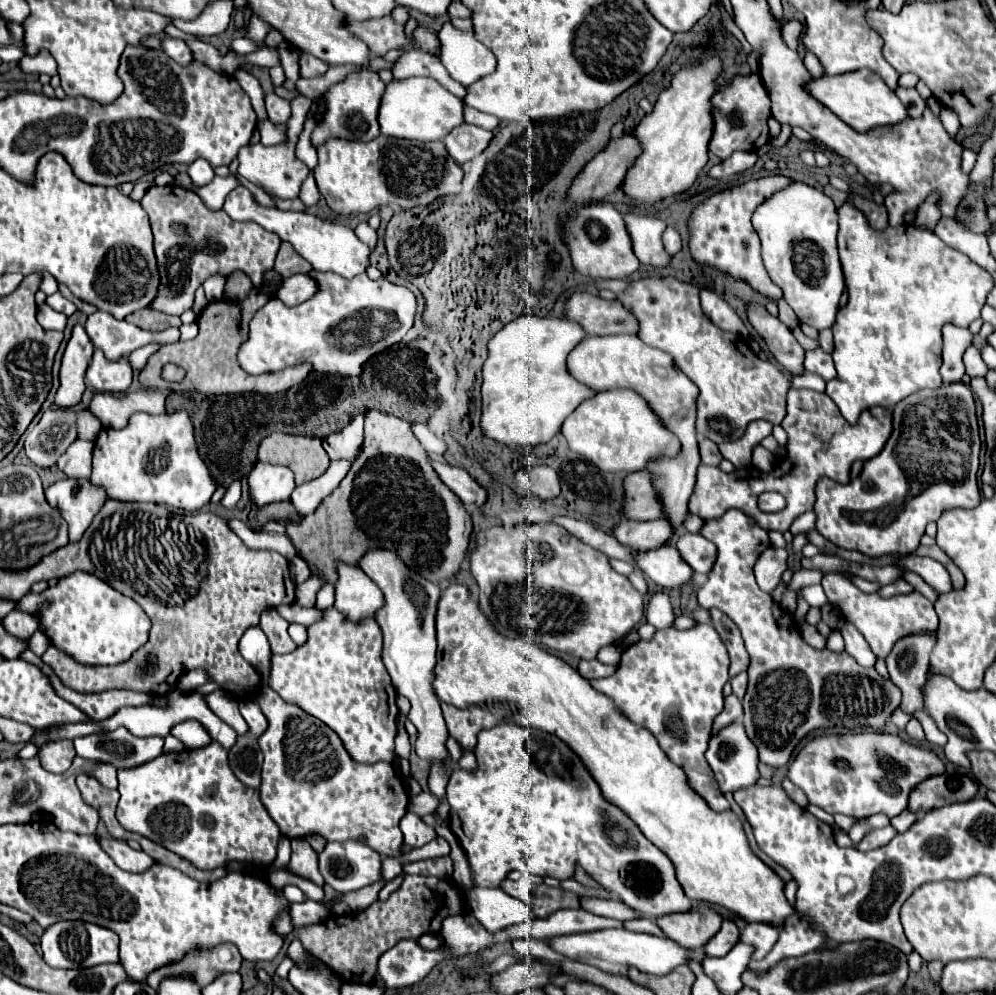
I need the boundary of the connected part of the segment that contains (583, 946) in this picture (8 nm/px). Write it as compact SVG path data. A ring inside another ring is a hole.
M625 928L597 930L597 932L571 934L571 936L557 936L557 938L551 938L551 948L555 952L567 956L567 958L581 960L585 964L597 966L599 970L603 970L607 974L619 974L619 976L625 976L629 968L637 968L641 972L655 974L655 976L665 976L671 970L675 970L677 966L687 964L689 960L703 962L707 958L707 954L703 950L699 950L699 952L697 950L687 950L687 948L681 948L679 944L675 944L669 938L631 932L631 930L625 930Z

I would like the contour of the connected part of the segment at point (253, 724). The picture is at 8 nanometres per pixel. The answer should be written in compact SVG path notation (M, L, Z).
M257 700L243 702L243 704L241 704L241 714L243 714L243 718L247 720L253 736L261 736L261 734L267 730L267 718L263 716Z

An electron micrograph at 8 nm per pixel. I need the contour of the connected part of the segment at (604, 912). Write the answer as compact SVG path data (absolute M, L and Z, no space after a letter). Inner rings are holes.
M583 898L581 900L581 906L589 912L595 912L595 914L601 914L601 916L611 916L611 918L617 918L621 922L625 920L633 920L637 918L637 914L627 908L623 902L619 900L599 900L599 898Z

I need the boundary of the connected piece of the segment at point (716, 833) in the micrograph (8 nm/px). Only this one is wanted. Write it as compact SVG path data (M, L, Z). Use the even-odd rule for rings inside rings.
M451 584L441 594L437 612L437 642L439 660L433 678L435 696L439 696L441 702L457 708L487 702L517 704L519 712L513 716L515 722L529 728L539 728L543 732L551 732L563 742L571 744L571 748L575 748L575 754L583 760L583 764L587 764L591 776L595 776L603 796L615 806L623 808L623 812L627 812L627 816L631 816L631 820L639 824L647 840L651 840L659 850L663 850L671 858L677 872L677 880L687 898L691 898L693 902L719 904L739 914L747 922L767 920L767 924L775 924L777 928L781 928L787 916L795 914L795 908L787 902L783 894L783 880L751 852L743 826L731 810L721 814L711 812L711 808L707 808L707 804L703 804L703 800L699 800L699 796L691 792L683 770L671 764L671 760L667 760L655 736L651 736L651 732L647 732L645 728L627 722L623 714L615 708L613 700L595 692L595 688L591 688L589 682L577 670L573 670L557 656L539 650L537 646L525 640L509 640L495 632L495 628L491 628L489 620L479 610L477 602L473 602L469 590L461 584Z

